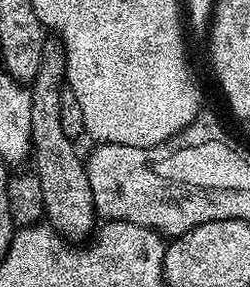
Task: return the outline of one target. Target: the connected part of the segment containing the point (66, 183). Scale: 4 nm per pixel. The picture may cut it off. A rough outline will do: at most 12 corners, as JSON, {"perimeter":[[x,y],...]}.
{"perimeter":[[44,38],[29,83],[33,173],[64,239],[96,230],[84,156],[63,128],[67,54]]}

